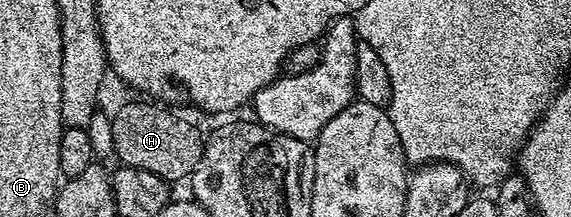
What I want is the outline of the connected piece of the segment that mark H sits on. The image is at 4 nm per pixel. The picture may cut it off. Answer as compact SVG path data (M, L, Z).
M158 102L127 103L110 116L112 123L114 158L125 167L145 173L157 173L168 181L186 180L197 169L203 156L204 132L199 132L195 123L190 123L175 111L158 107Z

